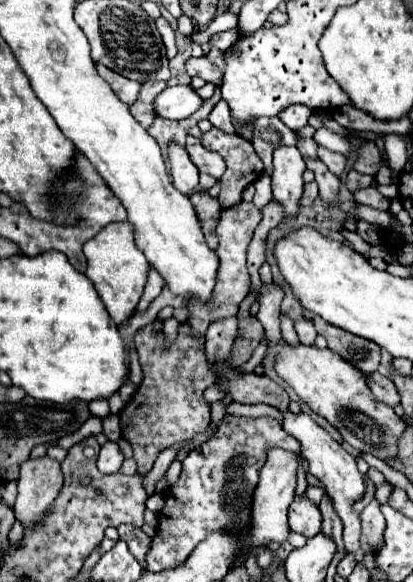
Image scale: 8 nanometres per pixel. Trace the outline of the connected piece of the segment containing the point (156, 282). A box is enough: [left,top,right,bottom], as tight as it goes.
[139,268,163,310]

